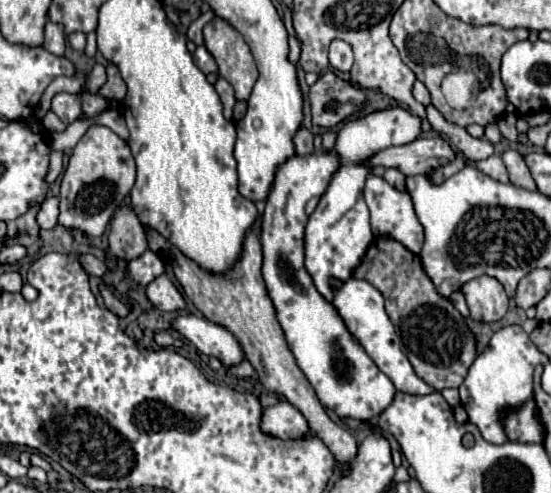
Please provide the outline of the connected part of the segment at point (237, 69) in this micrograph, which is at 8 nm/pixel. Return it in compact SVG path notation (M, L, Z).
M215 17L205 25L203 37L219 67L219 75L233 85L237 99L247 101L257 81L257 65L243 35L229 21Z

